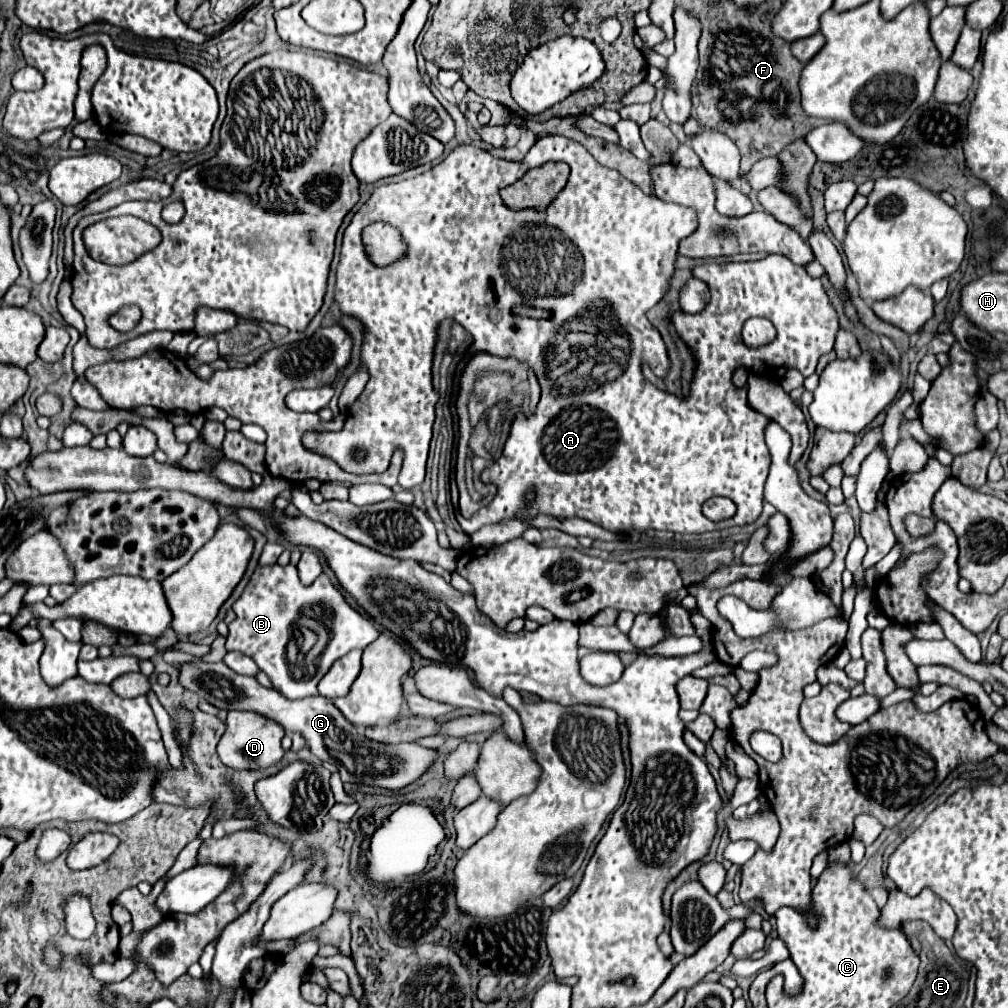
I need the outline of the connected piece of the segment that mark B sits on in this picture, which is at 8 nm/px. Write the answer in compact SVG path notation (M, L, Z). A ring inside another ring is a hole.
M269 565L269 567L255 567L243 595L233 603L235 619L229 623L227 635L227 651L241 651L243 655L251 657L257 667L267 673L273 687L289 699L303 699L317 693L317 683L329 671L329 667L349 653L351 649L365 649L375 637L379 635L375 621L357 613L345 597L335 589L327 575L319 575L315 583L301 585L297 577L297 569L293 565ZM317 609L317 619L329 619L329 639L315 659L311 667L307 667L307 653L301 651L303 635L297 629L299 621L309 615L309 611ZM291 641L291 655L287 653Z

